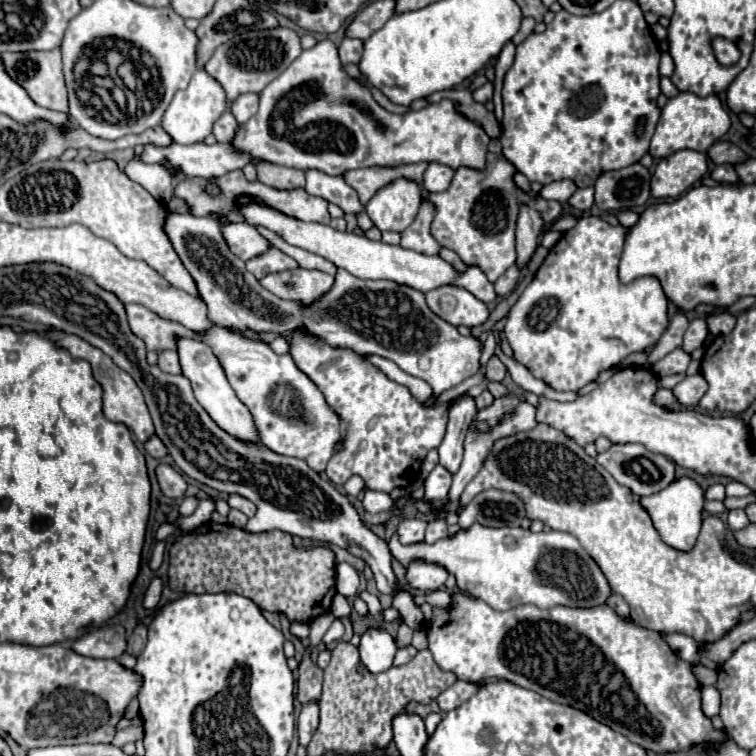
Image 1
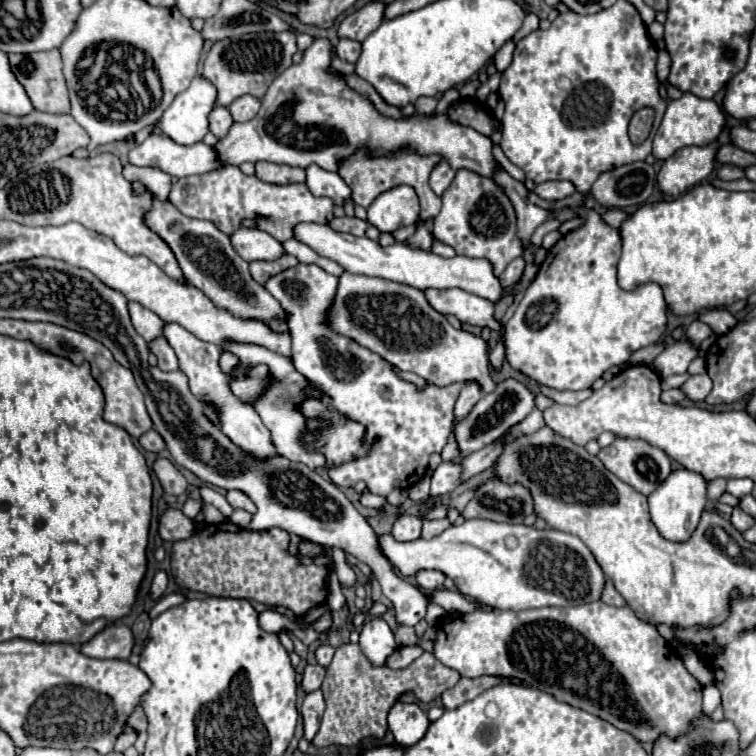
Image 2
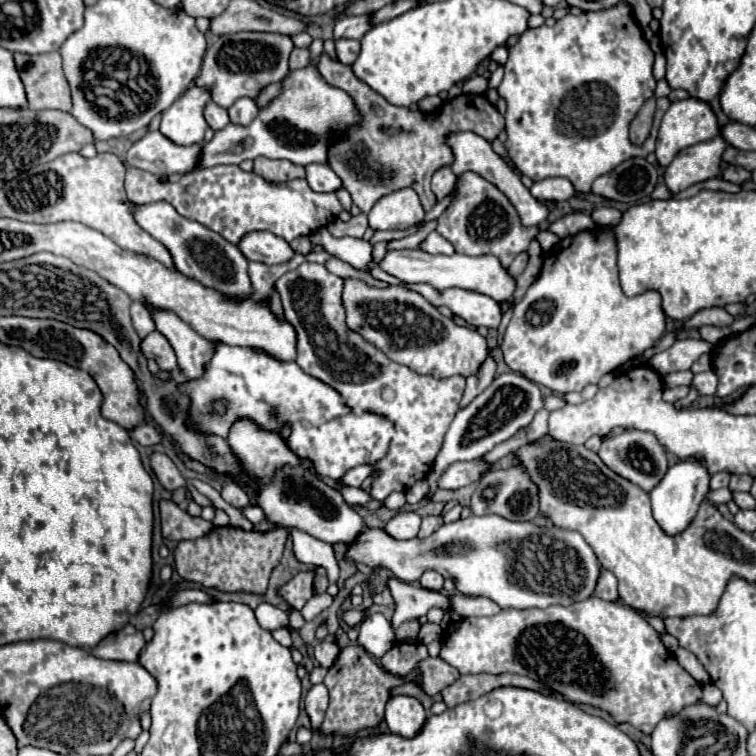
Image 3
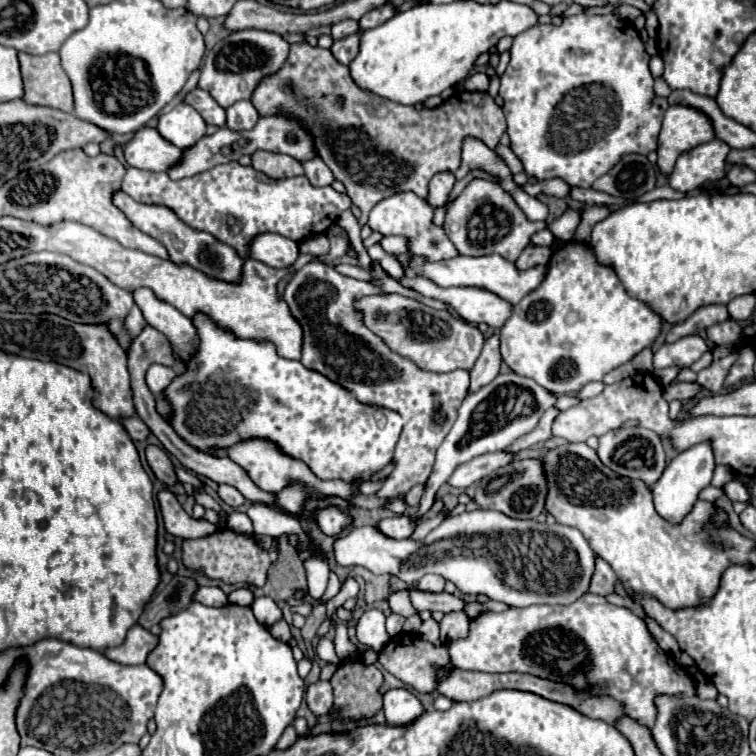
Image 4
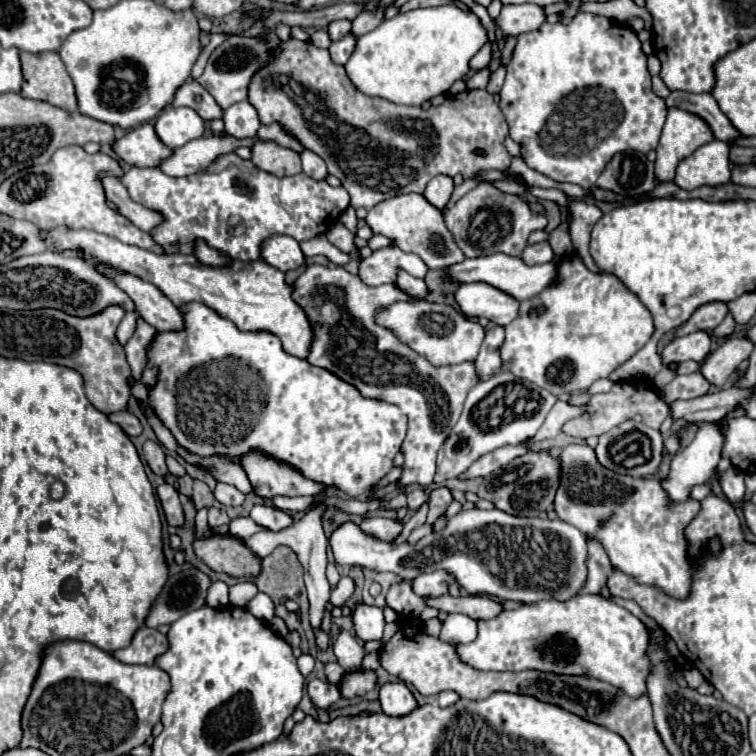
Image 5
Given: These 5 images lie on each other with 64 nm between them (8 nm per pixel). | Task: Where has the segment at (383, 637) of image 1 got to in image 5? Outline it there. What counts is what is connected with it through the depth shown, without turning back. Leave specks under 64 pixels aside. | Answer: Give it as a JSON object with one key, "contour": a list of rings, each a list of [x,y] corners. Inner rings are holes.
{"contour":[[[360,604],[354,610],[354,628],[356,628],[356,636],[364,642],[382,640],[382,634],[384,634],[382,608]]]}

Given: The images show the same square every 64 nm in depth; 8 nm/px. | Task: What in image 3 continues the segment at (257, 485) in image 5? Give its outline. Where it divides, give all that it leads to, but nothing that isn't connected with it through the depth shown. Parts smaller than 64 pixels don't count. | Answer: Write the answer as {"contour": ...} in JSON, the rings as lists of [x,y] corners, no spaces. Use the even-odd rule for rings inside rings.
{"contour":[[[246,416],[232,424],[228,432],[228,444],[246,470],[262,482],[270,482],[274,470],[284,464],[300,464],[296,454],[280,440],[276,432],[260,428]],[[342,486],[340,492],[342,492],[344,500],[346,500],[348,504],[352,504],[352,506],[356,506],[356,504],[362,506],[362,504],[366,504],[366,502],[372,500],[372,496],[370,496],[368,492],[360,490],[360,488],[348,488],[348,486]]]}

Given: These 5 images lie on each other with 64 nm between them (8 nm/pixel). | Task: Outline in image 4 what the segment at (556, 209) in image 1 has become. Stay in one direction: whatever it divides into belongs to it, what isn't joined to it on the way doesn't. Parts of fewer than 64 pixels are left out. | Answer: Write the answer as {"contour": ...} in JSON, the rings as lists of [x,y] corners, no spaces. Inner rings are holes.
{"contour":[[[474,178],[466,184],[462,194],[446,210],[442,228],[446,236],[452,240],[452,244],[456,246],[458,254],[464,256],[500,254],[502,258],[514,262],[520,256],[520,252],[530,244],[530,236],[546,228],[546,224],[526,220],[518,204],[496,182]]]}

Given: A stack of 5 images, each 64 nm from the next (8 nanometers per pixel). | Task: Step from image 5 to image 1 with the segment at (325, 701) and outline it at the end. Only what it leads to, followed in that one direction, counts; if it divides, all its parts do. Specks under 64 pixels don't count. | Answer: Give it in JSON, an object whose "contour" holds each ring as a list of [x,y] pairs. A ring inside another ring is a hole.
{"contour":[[[308,702],[302,706],[302,712],[298,716],[298,742],[300,746],[306,746],[312,740],[312,734],[318,726],[318,702]]]}

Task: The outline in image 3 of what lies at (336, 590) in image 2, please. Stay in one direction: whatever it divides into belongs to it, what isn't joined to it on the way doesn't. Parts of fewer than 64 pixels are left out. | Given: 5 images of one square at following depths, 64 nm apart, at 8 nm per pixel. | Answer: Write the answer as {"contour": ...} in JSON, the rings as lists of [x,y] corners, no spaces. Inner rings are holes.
{"contour":[[[290,530],[292,538],[294,538],[294,552],[296,558],[308,566],[322,566],[328,572],[328,588],[326,592],[336,598],[338,596],[338,560],[334,556],[334,550],[330,544],[324,544],[312,536],[308,536],[306,532],[300,530]]]}

